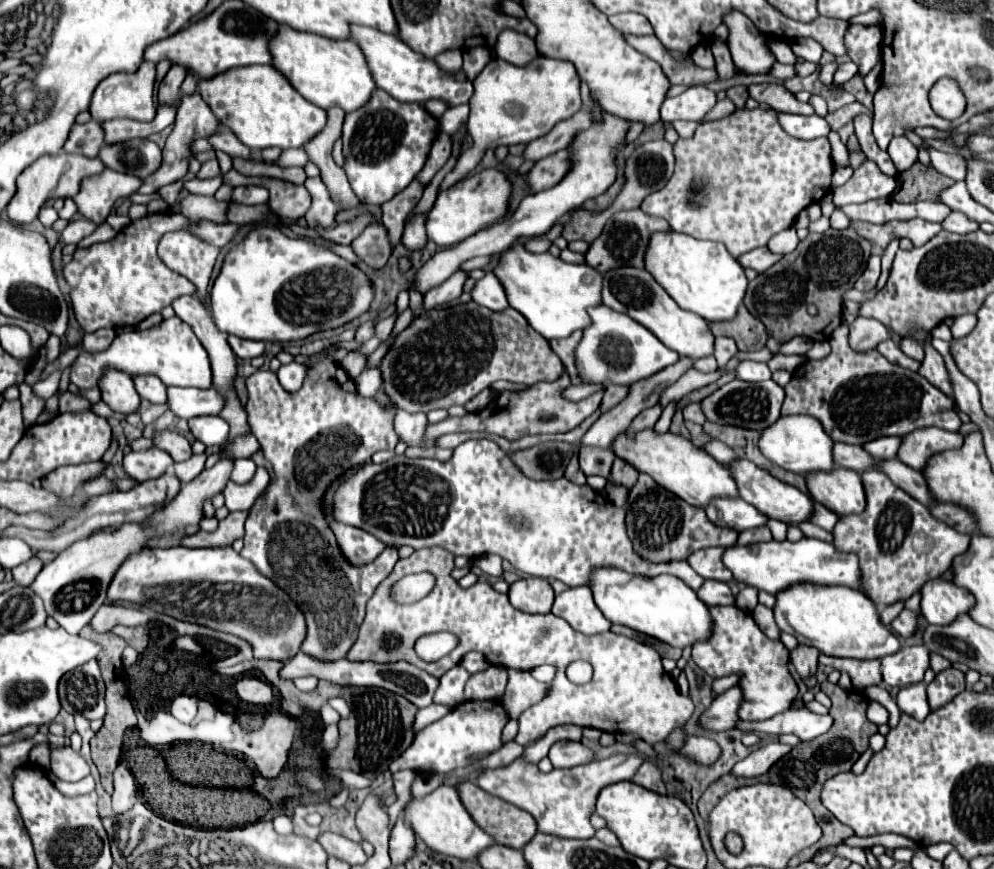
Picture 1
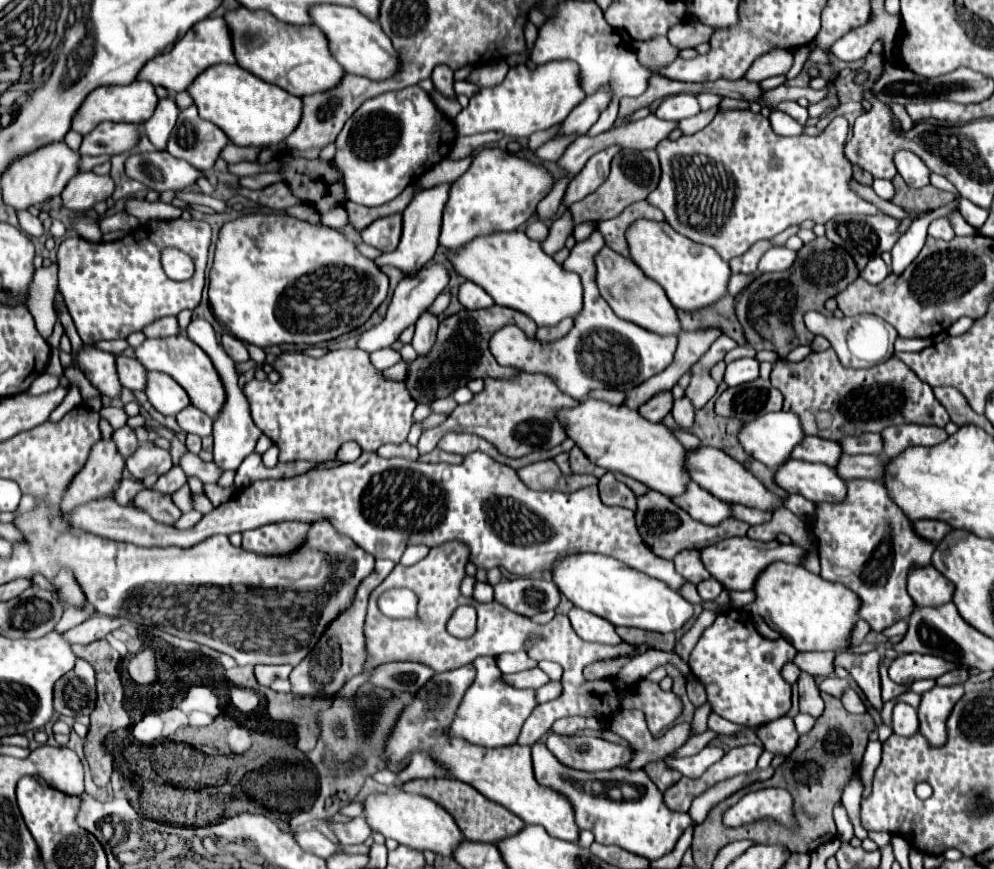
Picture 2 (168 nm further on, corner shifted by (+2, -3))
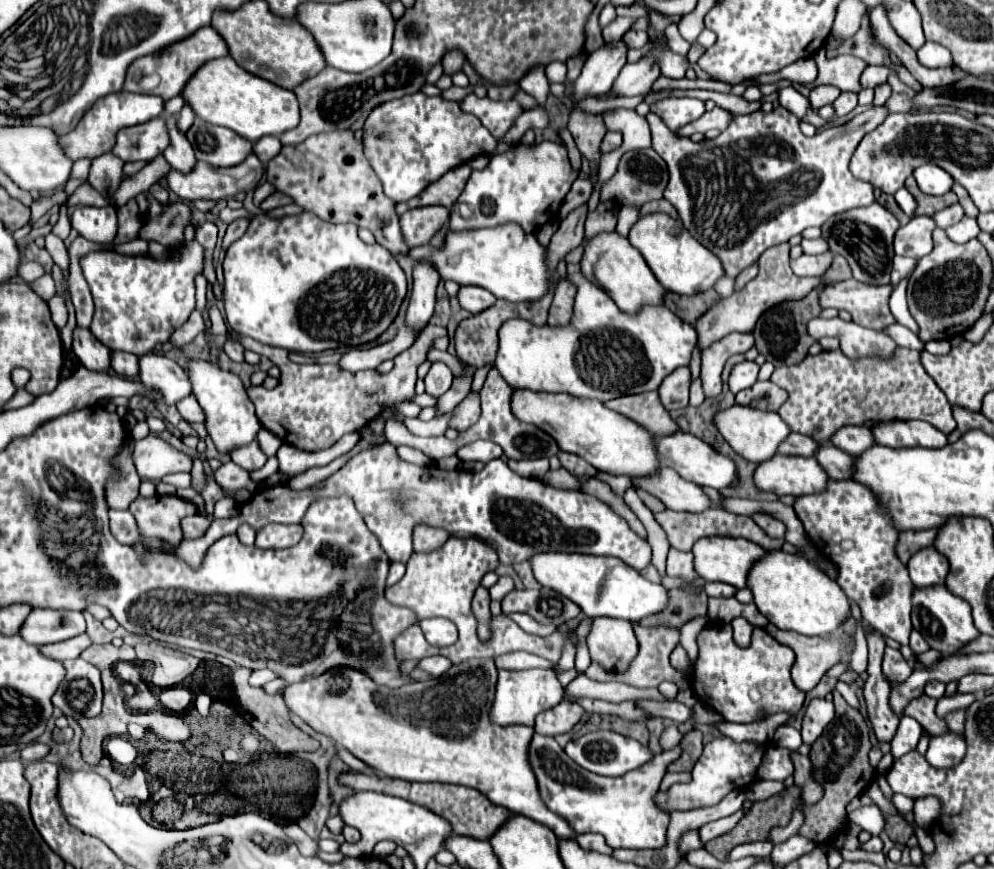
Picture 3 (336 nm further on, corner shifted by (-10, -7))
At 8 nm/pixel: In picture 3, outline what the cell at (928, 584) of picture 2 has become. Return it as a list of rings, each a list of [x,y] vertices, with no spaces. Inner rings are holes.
[[[930,547],[912,555],[912,559],[908,561],[908,571],[912,583],[918,589],[926,589],[926,587],[944,585],[950,567],[944,555],[940,555],[934,547]]]

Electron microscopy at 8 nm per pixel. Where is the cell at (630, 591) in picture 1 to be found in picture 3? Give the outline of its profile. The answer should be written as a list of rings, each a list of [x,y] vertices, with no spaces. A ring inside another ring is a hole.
[[[542,553],[530,559],[534,577],[540,585],[558,591],[560,595],[574,601],[586,617],[614,617],[626,621],[640,621],[648,615],[662,613],[670,595],[658,583],[644,579],[636,569],[628,567],[616,557],[596,557],[596,555],[578,555],[578,553]]]

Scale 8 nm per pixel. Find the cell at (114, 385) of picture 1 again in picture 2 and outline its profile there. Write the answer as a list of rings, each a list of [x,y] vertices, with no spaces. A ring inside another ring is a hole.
[[[82,345],[76,353],[74,361],[78,363],[80,371],[86,373],[86,379],[106,397],[118,397],[122,385],[116,375],[116,359],[112,353],[100,351],[94,345]]]

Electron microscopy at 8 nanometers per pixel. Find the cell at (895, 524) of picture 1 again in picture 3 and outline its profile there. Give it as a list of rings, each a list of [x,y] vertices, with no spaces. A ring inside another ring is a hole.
[[[848,479],[848,481],[828,481],[828,491],[820,495],[804,495],[796,497],[794,511],[800,517],[810,541],[816,545],[816,549],[826,555],[838,569],[836,583],[842,587],[842,591],[860,607],[862,619],[882,633],[884,637],[890,637],[902,645],[908,645],[908,635],[912,631],[910,613],[912,613],[912,591],[914,583],[908,577],[908,567],[900,563],[900,557],[896,555],[896,543],[900,537],[900,531],[894,527],[888,509],[880,501],[880,497],[866,485]]]

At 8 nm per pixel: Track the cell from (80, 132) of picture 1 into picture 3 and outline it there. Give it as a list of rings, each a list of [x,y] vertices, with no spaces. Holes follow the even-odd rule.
[[[156,117],[148,123],[120,129],[112,153],[122,161],[152,161],[168,147],[168,143],[166,121]]]

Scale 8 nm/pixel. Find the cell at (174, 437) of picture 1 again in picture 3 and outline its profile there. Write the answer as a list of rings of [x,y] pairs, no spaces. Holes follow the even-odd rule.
[[[224,463],[220,469],[214,471],[214,479],[216,483],[222,487],[222,489],[230,489],[230,491],[236,491],[236,489],[250,489],[252,493],[256,491],[256,483],[250,479],[248,471],[244,471],[242,467],[238,467],[236,463]]]

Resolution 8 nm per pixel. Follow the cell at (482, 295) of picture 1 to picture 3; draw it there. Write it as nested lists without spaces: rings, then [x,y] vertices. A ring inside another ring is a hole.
[[[468,285],[468,287],[460,287],[458,301],[466,311],[470,311],[474,315],[474,313],[480,313],[480,311],[486,311],[488,307],[492,307],[496,303],[496,297],[482,287]]]

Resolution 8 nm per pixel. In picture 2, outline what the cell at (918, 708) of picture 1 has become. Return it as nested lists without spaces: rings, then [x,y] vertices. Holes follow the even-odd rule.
[[[898,701],[894,705],[894,721],[892,721],[892,733],[900,737],[910,737],[918,731],[918,715],[916,709],[906,705],[904,701]]]

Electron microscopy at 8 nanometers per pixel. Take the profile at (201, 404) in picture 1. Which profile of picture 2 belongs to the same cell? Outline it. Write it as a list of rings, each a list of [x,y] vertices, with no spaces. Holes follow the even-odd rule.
[[[146,371],[144,393],[152,407],[162,415],[176,415],[190,403],[186,391],[168,373],[160,371]]]

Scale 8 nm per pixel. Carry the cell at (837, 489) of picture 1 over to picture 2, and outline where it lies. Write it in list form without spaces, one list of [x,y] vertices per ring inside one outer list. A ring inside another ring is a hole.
[[[796,459],[784,461],[774,471],[774,481],[788,493],[798,493],[812,503],[840,501],[846,495],[846,481],[832,467],[804,463]]]

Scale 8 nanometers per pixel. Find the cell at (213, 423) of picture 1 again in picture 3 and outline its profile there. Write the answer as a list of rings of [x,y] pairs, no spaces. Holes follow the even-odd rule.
[[[190,395],[190,397],[182,399],[176,407],[178,407],[180,415],[184,417],[184,421],[204,425],[204,411],[202,411],[202,407],[198,405],[198,401],[196,401],[196,397],[194,397],[194,395]]]

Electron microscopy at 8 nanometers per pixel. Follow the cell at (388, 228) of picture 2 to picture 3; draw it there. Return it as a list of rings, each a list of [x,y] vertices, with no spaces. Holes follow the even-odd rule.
[[[420,207],[410,209],[400,217],[402,239],[408,247],[418,247],[430,241],[430,237],[448,221],[446,207]]]

